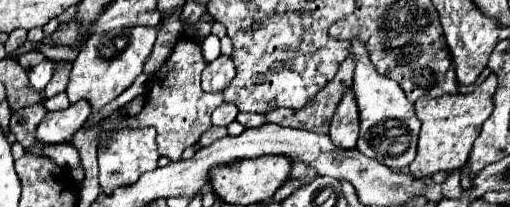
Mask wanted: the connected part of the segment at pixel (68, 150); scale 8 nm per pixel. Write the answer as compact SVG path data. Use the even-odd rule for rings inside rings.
M37 141L31 147L27 147L25 153L45 155L45 157L53 159L53 163L57 163L59 167L65 167L65 169L81 167L81 157L77 155L77 151L75 151L75 147L71 143L55 143L55 145L49 143L49 145L45 145L45 143Z

